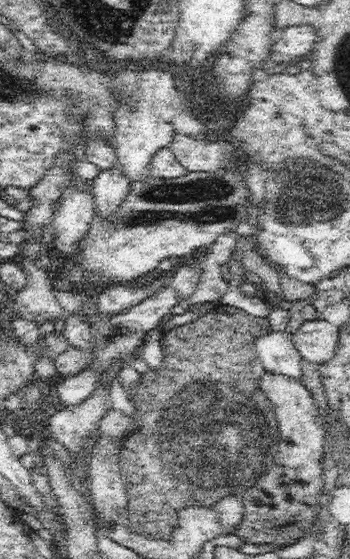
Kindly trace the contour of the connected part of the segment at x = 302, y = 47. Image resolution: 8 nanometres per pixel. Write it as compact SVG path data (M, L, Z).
M289 25L283 28L283 36L271 46L269 59L275 63L292 63L297 57L311 54L319 37L312 25Z

